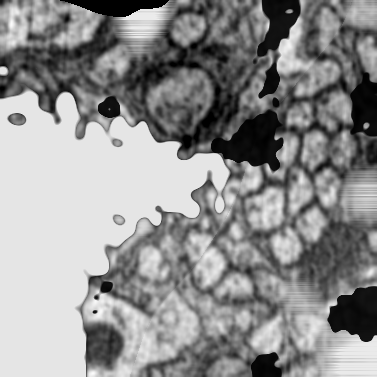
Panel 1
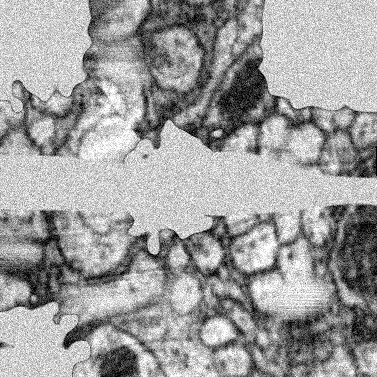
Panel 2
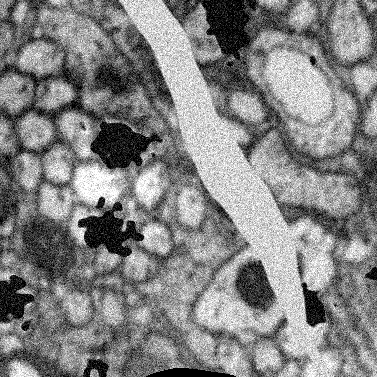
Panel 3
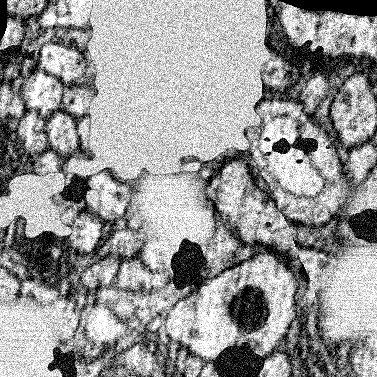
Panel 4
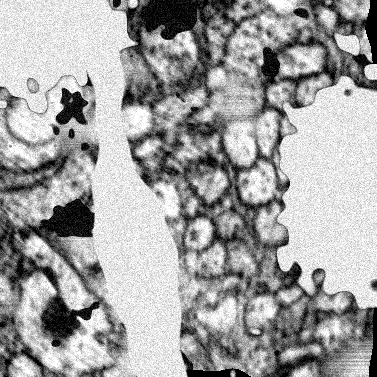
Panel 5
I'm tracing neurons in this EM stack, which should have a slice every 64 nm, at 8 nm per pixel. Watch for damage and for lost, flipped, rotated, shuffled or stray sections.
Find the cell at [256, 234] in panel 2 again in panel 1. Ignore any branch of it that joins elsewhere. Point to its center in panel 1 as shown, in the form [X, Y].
[265, 212]

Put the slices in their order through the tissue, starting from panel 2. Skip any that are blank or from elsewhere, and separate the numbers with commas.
2, 3, 5, 4, 1

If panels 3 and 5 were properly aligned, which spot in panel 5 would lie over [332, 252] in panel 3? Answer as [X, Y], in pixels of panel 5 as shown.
[20, 293]

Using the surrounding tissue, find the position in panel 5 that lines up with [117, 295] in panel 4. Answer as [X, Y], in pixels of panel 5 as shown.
[220, 285]

